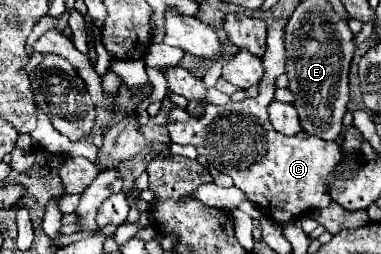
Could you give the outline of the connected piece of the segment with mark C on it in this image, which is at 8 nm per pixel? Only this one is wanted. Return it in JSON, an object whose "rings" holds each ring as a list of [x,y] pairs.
{"rings":[[[275,19],[269,25],[269,35],[267,35],[267,51],[263,55],[263,79],[259,81],[259,95],[255,99],[243,99],[237,103],[227,103],[227,105],[207,105],[207,111],[201,119],[195,119],[191,115],[187,115],[187,111],[173,107],[167,115],[167,131],[173,143],[179,145],[193,145],[197,149],[199,155],[203,155],[209,163],[213,163],[221,173],[229,175],[235,183],[237,189],[241,189],[247,199],[255,205],[259,205],[265,217],[269,217],[271,221],[285,225],[295,221],[301,215],[307,215],[315,209],[325,209],[327,205],[333,203],[327,187],[325,187],[325,177],[331,171],[331,165],[337,165],[341,161],[341,149],[339,143],[335,141],[321,141],[319,137],[313,135],[303,135],[303,131],[299,131],[297,135],[281,135],[271,127],[269,115],[267,115],[267,107],[269,103],[275,99],[275,79],[279,75],[285,73],[285,63],[287,63],[287,55],[285,55],[285,43],[283,43],[283,31],[285,31],[287,19]]]}

